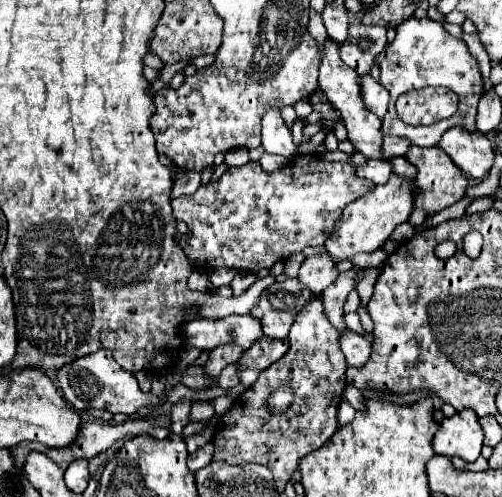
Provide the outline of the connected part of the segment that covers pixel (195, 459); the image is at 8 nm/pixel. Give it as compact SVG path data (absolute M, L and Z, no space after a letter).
M207 443L207 445L201 447L197 453L189 455L189 459L187 459L187 467L191 469L191 473L195 473L197 469L209 465L209 463L211 463L211 457L213 457L213 445Z

